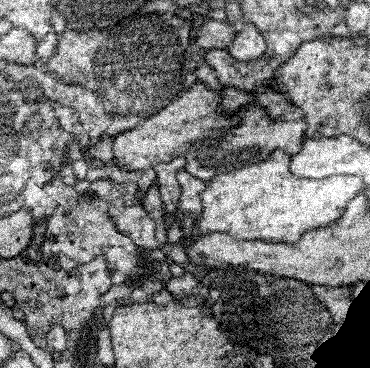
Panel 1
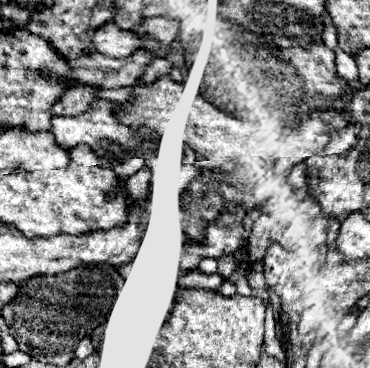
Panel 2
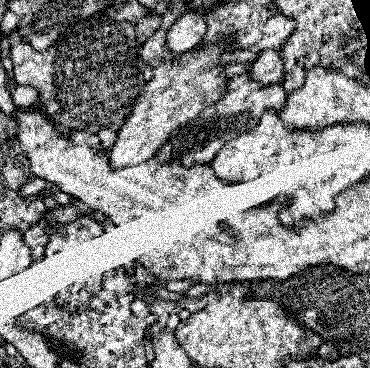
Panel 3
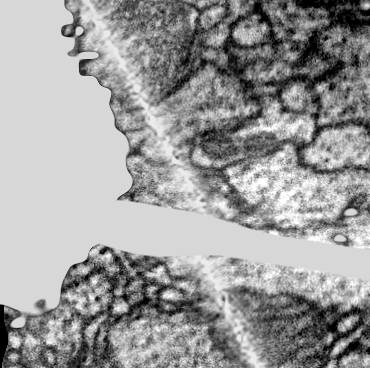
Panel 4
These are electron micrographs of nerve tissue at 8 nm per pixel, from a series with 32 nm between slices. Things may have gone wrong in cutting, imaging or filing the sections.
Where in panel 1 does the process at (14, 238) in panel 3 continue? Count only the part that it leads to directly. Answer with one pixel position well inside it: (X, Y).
(7, 238)

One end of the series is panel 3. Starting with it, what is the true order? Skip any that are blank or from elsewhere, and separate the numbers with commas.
3, 4, 2, 1

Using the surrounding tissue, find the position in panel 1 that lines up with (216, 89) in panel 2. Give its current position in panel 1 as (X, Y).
(162, 91)

